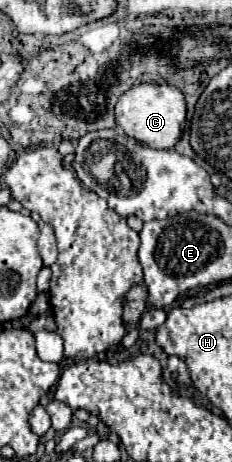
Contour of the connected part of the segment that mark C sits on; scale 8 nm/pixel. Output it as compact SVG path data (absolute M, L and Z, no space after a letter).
M139 84L129 88L115 104L115 122L131 138L147 144L149 148L173 148L181 138L181 126L185 124L187 102L181 90L167 84Z

